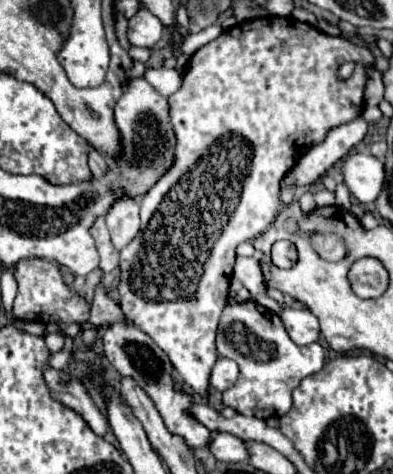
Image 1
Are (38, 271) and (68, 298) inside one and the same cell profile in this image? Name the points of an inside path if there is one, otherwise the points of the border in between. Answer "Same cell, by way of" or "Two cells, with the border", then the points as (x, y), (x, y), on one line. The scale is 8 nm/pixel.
Same cell, by way of (52, 285)

